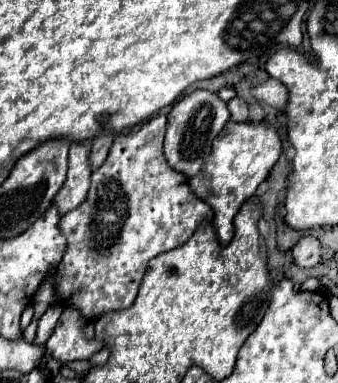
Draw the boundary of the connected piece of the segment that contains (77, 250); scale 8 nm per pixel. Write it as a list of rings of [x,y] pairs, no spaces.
[[[159,115],[143,123],[135,131],[115,135],[107,159],[91,175],[91,189],[87,193],[87,199],[61,217],[61,231],[65,231],[67,251],[59,263],[57,297],[61,303],[77,305],[77,309],[81,309],[81,313],[89,321],[95,321],[103,313],[129,307],[137,297],[139,285],[147,271],[147,263],[157,255],[185,243],[193,235],[197,223],[213,217],[211,207],[195,197],[187,185],[187,179],[181,173],[173,171],[165,161],[165,121],[167,117]]]

